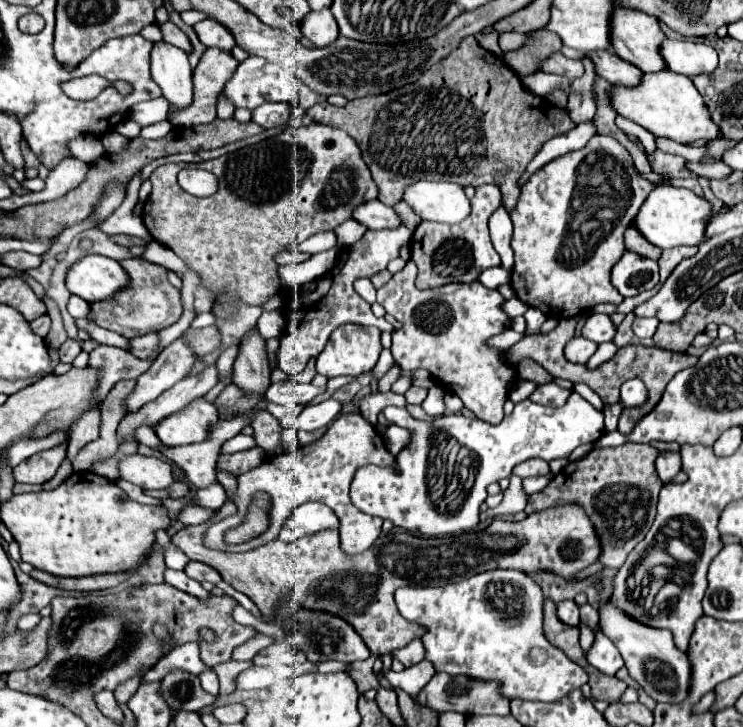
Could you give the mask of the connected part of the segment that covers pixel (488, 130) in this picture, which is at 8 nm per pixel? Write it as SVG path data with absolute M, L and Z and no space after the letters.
M475 35L465 37L459 49L449 53L443 61L433 65L427 73L421 75L419 81L411 85L385 95L353 99L345 107L319 103L307 109L307 115L317 123L327 123L343 129L357 141L363 159L379 187L379 199L385 205L393 205L399 199L401 189L421 179L453 181L463 187L497 183L503 193L503 207L507 209L507 213L515 209L515 199L519 199L521 193L519 179L523 177L529 161L539 153L541 145L545 145L545 141L549 141L551 137L557 137L575 127L565 109L557 111L557 107L551 105L547 99L529 93L523 87L519 75L513 73L493 53L483 49Z

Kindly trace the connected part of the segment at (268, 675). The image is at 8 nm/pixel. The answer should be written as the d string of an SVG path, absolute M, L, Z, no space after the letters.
M249 667L243 671L237 679L235 685L237 689L263 689L273 683L273 673L267 667Z

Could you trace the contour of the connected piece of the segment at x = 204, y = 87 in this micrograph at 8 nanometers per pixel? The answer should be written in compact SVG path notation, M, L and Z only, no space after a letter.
M207 49L193 71L193 103L187 109L179 109L179 113L169 113L171 125L197 127L211 123L217 117L215 105L223 85L233 77L237 65L231 53Z

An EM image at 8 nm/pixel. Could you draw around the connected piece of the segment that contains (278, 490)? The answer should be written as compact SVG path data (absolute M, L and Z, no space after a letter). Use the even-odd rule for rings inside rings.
M347 413L341 415L331 429L317 441L293 451L293 453L281 453L271 457L269 461L263 461L259 467L251 469L249 473L243 473L237 477L239 489L237 489L237 513L233 517L227 517L215 525L209 527L207 531L207 545L219 551L249 551L255 549L257 545L263 545L271 539L275 539L279 535L279 529L283 527L283 521L293 513L295 507L309 503L309 501L321 501L325 505L329 505L339 521L341 521L341 549L345 553L361 553L365 549L369 549L373 545L373 541L379 537L381 533L381 525L383 519L379 517L371 517L359 509L355 509L355 505L351 503L349 497L349 487L351 481L355 477L355 471L363 465L381 465L381 467L389 467L395 463L395 455L391 455L385 447L385 439L383 435L363 419L361 413ZM255 493L267 493L271 497L271 525L267 527L265 533L249 539L247 543L239 543L239 545L231 545L225 541L225 533L229 529L235 529L239 525L243 525L243 517L247 517L251 501L255 501Z

